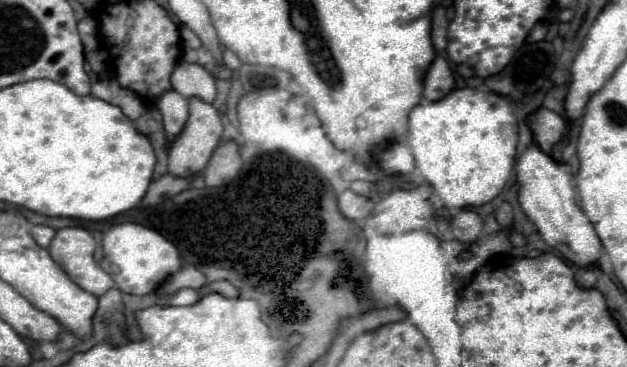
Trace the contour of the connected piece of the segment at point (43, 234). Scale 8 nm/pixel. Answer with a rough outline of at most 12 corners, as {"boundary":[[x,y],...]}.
{"boundary":[[34,226],[36,244],[48,248],[56,230],[50,226]]}

